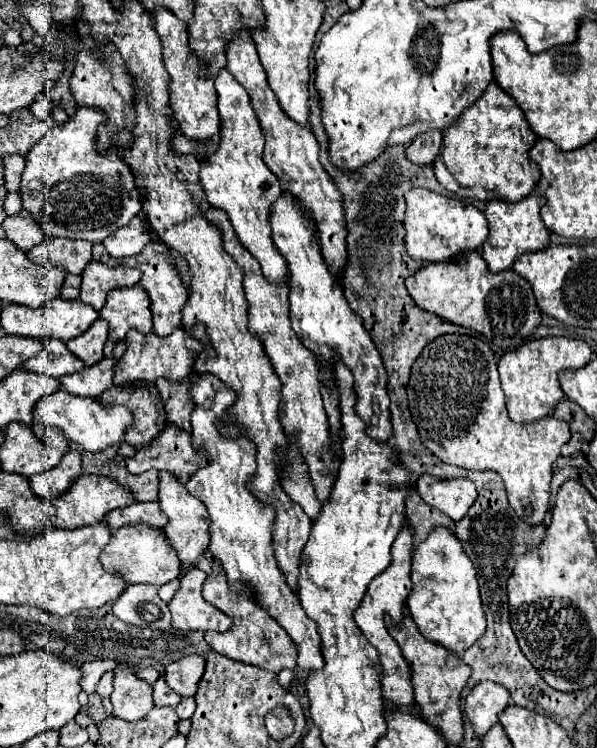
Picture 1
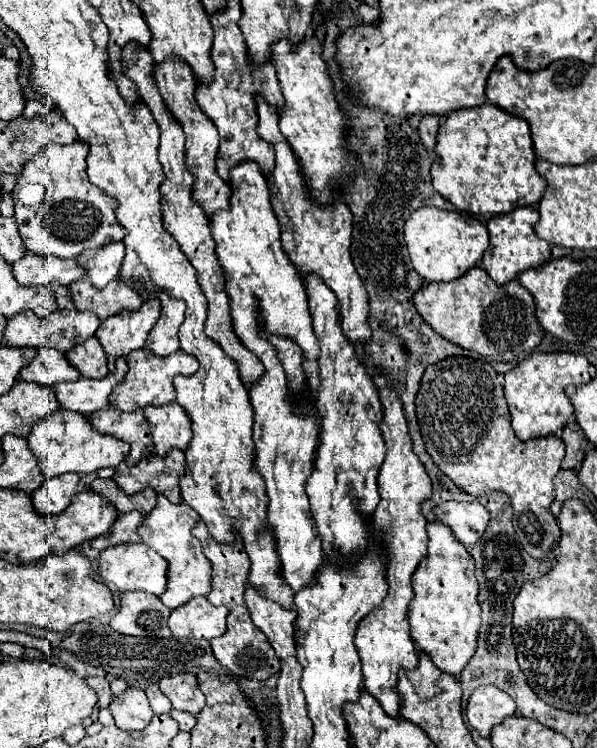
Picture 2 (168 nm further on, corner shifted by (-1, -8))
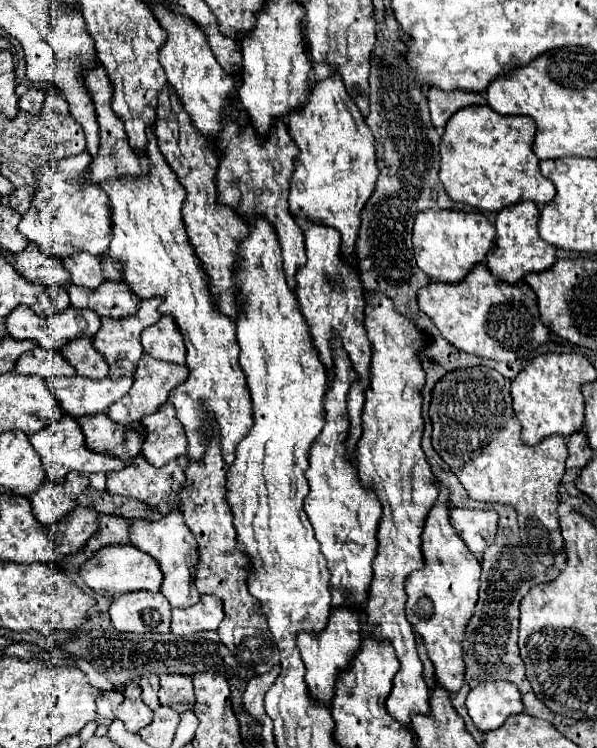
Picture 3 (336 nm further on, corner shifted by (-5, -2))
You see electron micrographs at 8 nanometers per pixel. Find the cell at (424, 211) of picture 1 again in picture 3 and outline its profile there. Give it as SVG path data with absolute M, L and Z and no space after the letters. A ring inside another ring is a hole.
M423 210L413 224L413 254L417 266L435 282L459 282L467 272L485 260L496 234L494 224L481 212L453 210Z

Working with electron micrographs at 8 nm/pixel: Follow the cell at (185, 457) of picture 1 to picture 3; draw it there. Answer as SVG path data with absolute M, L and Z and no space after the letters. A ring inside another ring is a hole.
M143 454L133 458L133 464L125 466L119 472L111 472L107 474L107 492L111 494L123 494L129 498L137 498L147 502L149 506L159 508L161 514L169 514L171 510L175 510L175 506L179 506L179 490L183 490L185 484L185 468L189 466L187 456L177 456L175 460L167 462L163 468L155 468L147 462L147 458Z

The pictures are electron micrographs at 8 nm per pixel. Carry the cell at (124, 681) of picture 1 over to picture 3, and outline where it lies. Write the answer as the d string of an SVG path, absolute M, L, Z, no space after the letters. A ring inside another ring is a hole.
M129 682L123 690L123 704L119 704L115 708L115 716L119 720L123 720L125 728L129 732L139 732L143 726L151 724L153 720L153 710L145 706L143 698L141 698L141 690L139 690L139 684L135 682Z

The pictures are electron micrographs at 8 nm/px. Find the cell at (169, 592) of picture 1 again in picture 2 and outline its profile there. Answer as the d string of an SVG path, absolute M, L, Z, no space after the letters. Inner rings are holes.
M157 496L157 506L153 512L149 512L143 522L137 528L137 534L141 536L143 544L153 548L159 556L163 556L169 564L167 568L167 588L159 596L159 600L167 608L179 608L193 596L207 596L211 590L211 562L205 560L205 554L201 552L199 540L189 532L195 526L195 520L199 520L199 514L187 506L187 504L171 504L165 496Z

